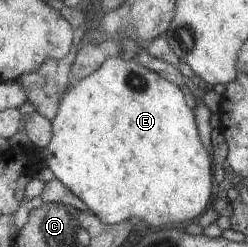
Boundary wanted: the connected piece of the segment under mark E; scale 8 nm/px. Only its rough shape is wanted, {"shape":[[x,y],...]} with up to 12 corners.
{"shape":[[109,57],[44,163],[99,221],[189,223],[211,159],[183,93]]}

